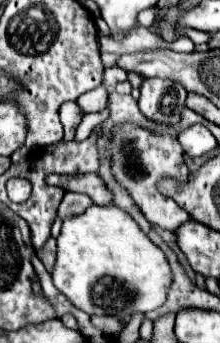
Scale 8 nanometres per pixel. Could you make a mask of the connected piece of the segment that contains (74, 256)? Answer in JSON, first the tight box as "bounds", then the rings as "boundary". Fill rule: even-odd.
{"bounds":[51,204,173,320],"boundary":[[[91,204],[81,216],[71,216],[63,220],[63,228],[57,238],[57,262],[51,276],[53,276],[53,284],[79,310],[87,312],[89,316],[93,314],[123,316],[123,320],[129,320],[137,312],[147,314],[161,308],[167,300],[167,290],[173,280],[165,252],[161,252],[161,248],[157,248],[147,238],[147,234],[139,228],[139,224],[115,204],[111,206]]]}

